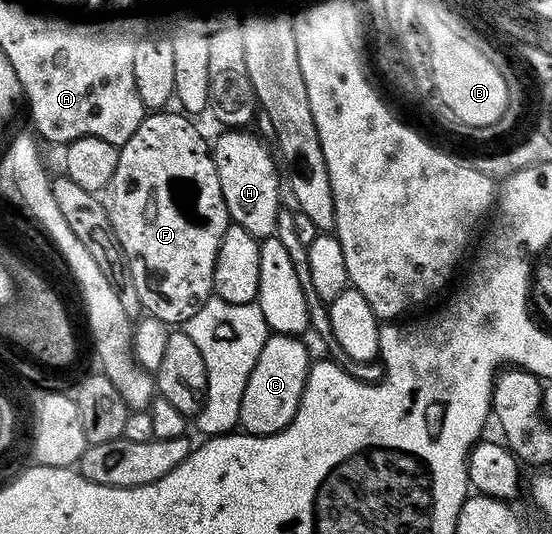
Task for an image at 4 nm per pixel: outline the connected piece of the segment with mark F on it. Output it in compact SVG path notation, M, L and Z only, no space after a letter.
M150 114L142 121L142 125L136 130L132 138L128 138L126 144L118 148L118 161L116 162L116 174L110 179L108 193L108 207L110 210L110 221L112 230L116 230L116 238L120 238L120 246L126 255L126 266L132 274L132 282L136 286L136 294L140 298L143 309L149 315L155 316L157 320L162 320L167 326L182 326L187 320L191 320L214 296L214 267L216 266L216 254L220 250L220 242L224 238L224 230L228 230L231 218L228 210L224 206L224 194L220 194L220 178L214 165L212 148L209 143L202 141L202 136L198 133L198 128L194 124L189 124L185 115L162 116L166 114Z

